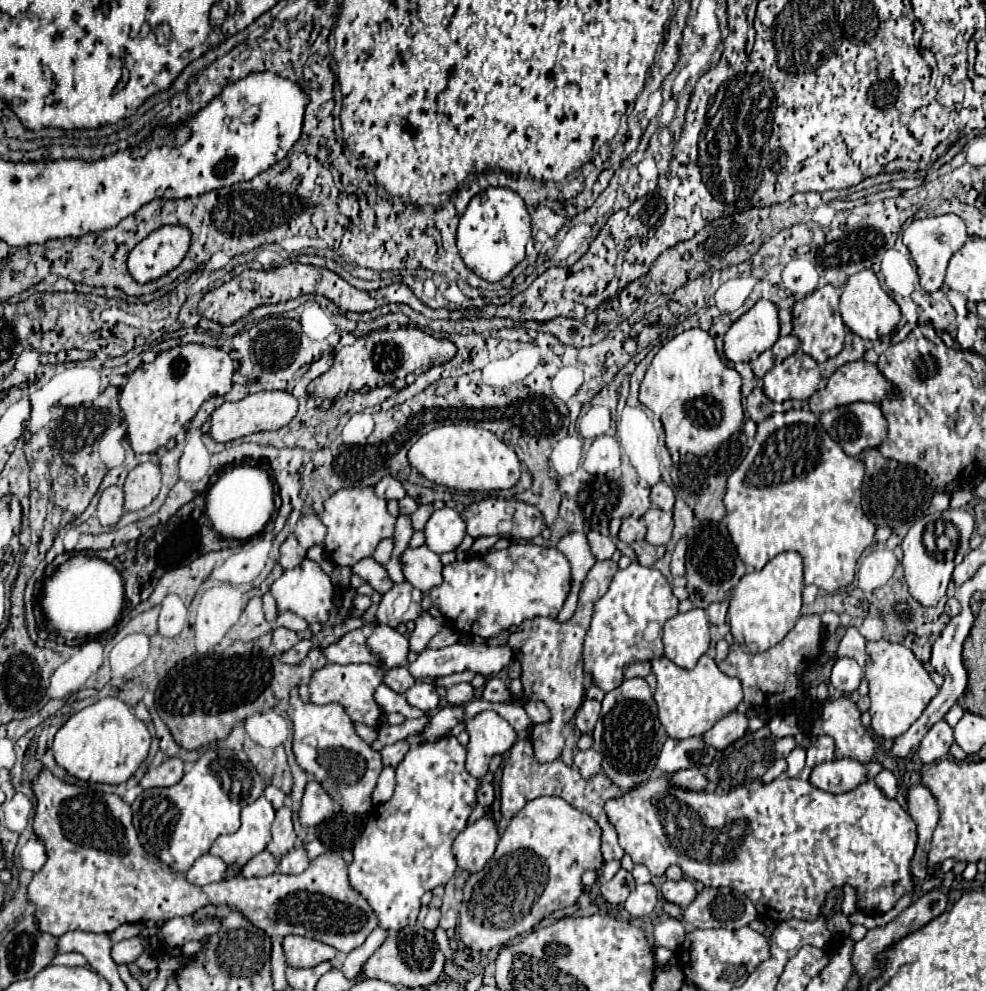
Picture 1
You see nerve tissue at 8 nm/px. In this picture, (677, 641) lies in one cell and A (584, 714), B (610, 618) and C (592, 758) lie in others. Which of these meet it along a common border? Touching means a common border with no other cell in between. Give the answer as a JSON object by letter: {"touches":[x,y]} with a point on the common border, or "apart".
{"A":"apart","B":{"touches":[662,632]},"C":"apart"}

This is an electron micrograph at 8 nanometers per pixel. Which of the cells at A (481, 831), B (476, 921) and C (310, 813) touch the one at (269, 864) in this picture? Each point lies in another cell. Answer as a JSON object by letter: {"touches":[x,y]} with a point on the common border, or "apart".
{"A":"apart","B":"apart","C":"apart"}

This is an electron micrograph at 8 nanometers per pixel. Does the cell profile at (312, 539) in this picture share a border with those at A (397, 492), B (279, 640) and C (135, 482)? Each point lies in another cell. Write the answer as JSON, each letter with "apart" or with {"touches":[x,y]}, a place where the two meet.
{"A":"apart","B":"apart","C":"apart"}

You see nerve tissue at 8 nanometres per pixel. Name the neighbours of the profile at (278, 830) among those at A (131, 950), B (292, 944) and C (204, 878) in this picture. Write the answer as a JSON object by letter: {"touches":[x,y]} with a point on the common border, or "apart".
{"A":"apart","B":"apart","C":"apart"}

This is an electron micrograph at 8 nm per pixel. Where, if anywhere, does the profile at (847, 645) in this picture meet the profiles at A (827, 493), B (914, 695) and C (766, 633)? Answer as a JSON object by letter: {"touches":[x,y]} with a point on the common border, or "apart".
{"A":"apart","B":{"touches":[866,654]},"C":"apart"}

